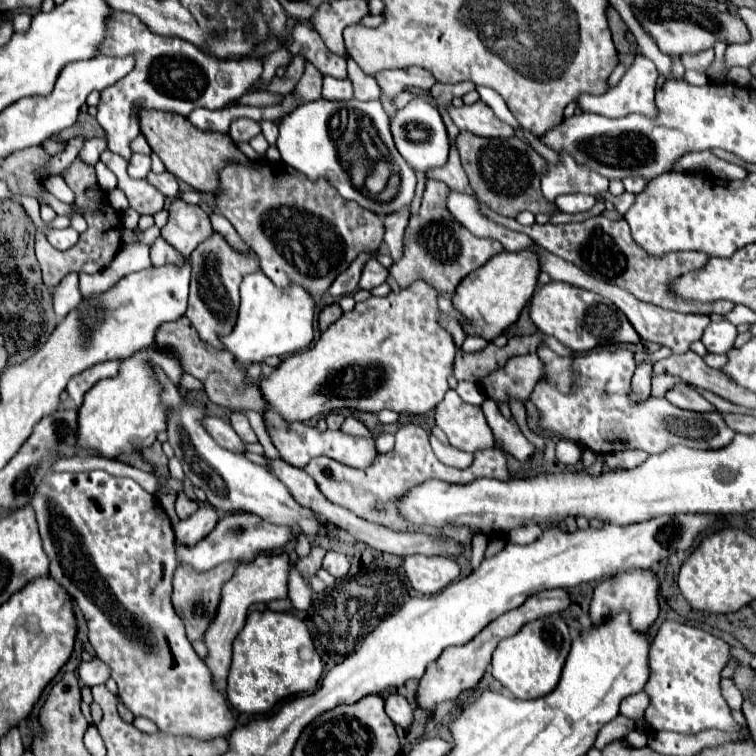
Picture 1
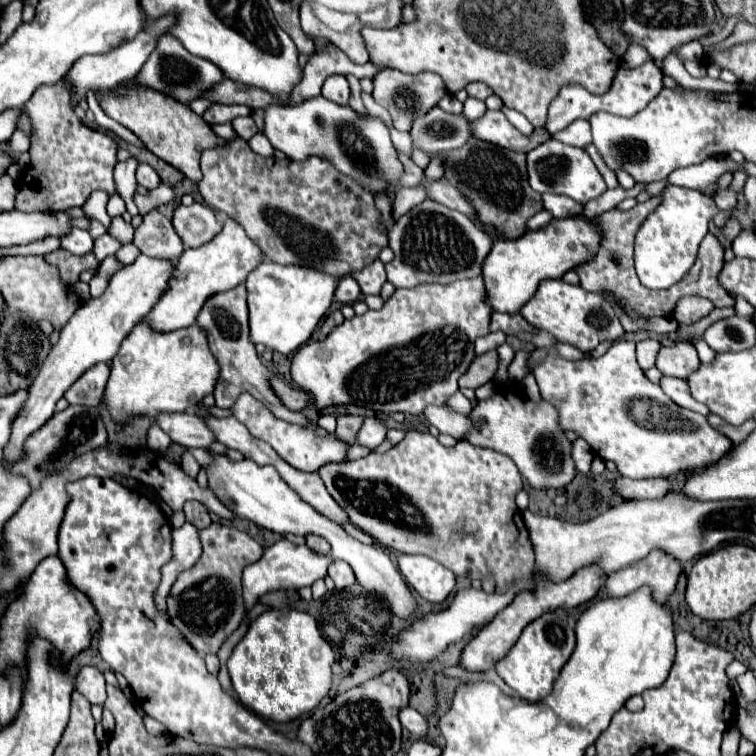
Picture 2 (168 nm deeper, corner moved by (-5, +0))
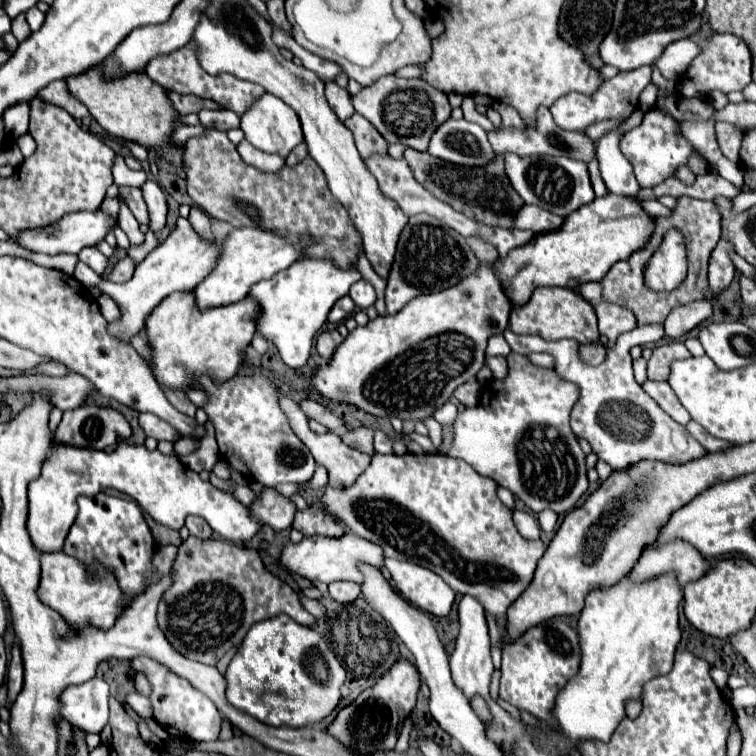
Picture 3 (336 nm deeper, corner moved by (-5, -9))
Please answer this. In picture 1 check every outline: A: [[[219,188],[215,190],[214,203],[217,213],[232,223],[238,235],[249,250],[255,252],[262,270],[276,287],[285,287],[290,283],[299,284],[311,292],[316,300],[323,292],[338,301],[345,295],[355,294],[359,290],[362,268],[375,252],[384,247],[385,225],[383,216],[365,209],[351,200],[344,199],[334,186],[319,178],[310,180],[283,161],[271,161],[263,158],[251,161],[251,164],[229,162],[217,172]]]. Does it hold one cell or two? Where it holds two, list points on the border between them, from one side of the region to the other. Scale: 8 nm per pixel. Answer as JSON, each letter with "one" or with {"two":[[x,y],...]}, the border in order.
{"A":{"two":[[373,255],[368,252],[362,252],[329,285],[326,289],[327,291]]}}

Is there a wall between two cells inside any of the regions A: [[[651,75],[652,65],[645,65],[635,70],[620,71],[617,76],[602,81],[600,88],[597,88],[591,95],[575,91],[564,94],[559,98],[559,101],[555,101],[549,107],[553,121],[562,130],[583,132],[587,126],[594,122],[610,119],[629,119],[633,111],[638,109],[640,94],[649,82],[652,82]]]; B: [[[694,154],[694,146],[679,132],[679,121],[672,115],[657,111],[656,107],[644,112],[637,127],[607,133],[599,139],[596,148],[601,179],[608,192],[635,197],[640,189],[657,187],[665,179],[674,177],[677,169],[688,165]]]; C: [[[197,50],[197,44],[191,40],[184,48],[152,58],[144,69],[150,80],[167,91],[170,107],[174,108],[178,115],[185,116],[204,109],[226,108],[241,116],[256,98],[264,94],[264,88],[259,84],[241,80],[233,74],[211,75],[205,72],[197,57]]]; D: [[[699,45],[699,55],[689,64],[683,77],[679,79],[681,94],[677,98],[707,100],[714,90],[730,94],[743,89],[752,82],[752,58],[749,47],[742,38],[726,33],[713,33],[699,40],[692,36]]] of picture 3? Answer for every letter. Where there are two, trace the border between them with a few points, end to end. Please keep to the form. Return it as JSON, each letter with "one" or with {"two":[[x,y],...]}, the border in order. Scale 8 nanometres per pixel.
{"A":"one","B":{"two":[[622,132],[618,141],[619,149],[632,166],[633,174],[640,188]]},"C":{"two":[[167,91],[177,91],[181,94],[190,93],[212,99],[220,107]]},"D":"one"}

